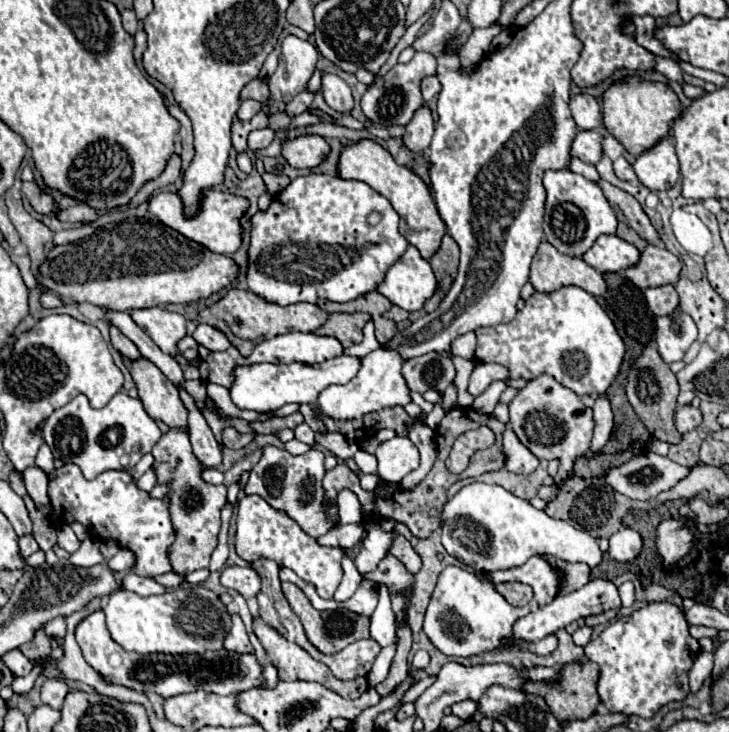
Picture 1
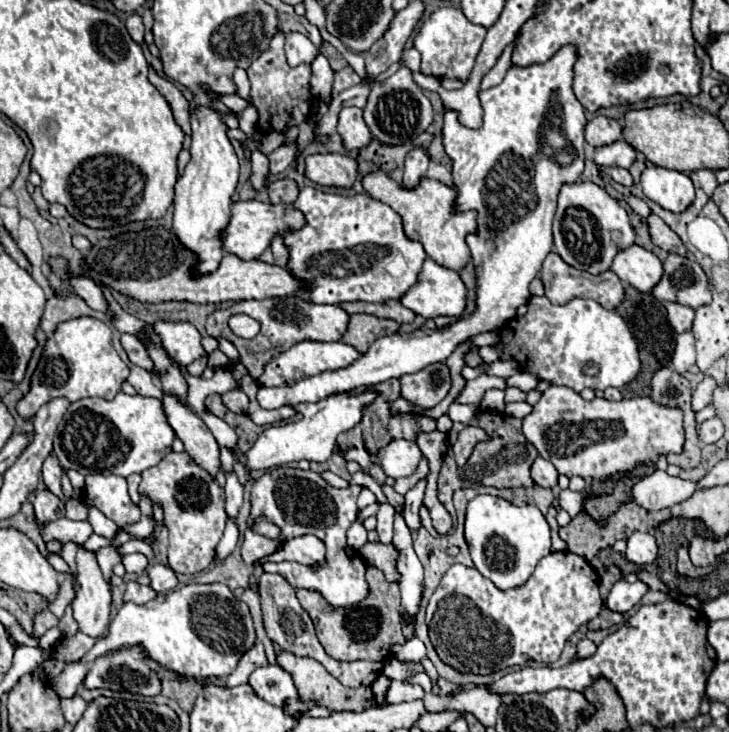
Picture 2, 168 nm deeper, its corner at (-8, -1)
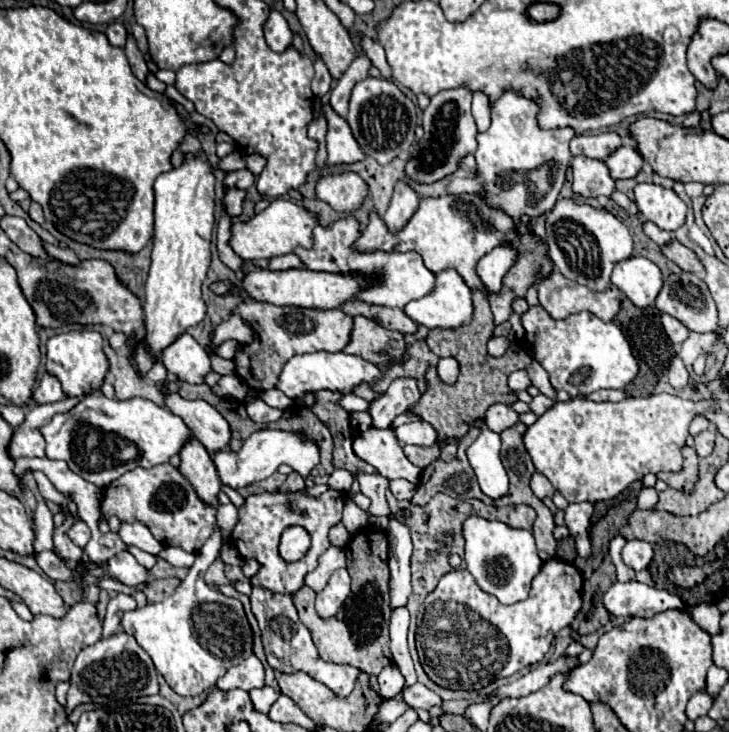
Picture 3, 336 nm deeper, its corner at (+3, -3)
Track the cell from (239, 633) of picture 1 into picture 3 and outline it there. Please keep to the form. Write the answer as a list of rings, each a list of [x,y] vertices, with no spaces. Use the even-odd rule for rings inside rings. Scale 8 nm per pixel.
[[[251,654],[247,660],[243,660],[237,666],[231,666],[223,678],[217,680],[217,688],[221,690],[251,690],[251,688],[261,688],[265,684],[265,672],[261,660]]]

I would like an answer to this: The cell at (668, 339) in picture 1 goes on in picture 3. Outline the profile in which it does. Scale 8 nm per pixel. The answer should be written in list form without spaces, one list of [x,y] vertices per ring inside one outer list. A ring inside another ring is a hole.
[[[675,356],[671,360],[671,366],[667,370],[667,378],[669,378],[669,384],[675,388],[675,390],[683,390],[689,382],[689,372],[685,370],[685,364],[679,356]]]

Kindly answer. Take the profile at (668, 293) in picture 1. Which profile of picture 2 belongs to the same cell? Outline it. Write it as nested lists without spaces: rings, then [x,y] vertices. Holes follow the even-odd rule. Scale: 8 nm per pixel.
[[[668,302],[666,312],[668,312],[668,322],[676,332],[688,332],[692,328],[692,322],[694,322],[694,310],[692,308]]]

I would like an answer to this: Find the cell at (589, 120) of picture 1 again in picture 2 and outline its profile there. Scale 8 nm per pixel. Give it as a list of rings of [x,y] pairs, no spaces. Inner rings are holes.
[[[596,116],[592,122],[586,124],[586,144],[594,148],[612,144],[622,138],[622,130],[624,126],[620,126],[620,122],[606,116]]]

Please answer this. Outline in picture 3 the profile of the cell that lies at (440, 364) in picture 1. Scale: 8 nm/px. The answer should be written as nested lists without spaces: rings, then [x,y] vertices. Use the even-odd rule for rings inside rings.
[[[397,378],[391,382],[385,394],[371,402],[369,414],[375,428],[387,428],[401,412],[413,408],[421,398],[421,390],[415,378]]]

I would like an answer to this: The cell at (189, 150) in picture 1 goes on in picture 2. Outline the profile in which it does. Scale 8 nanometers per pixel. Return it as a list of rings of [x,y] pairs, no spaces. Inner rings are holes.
[[[150,66],[150,72],[148,72],[148,80],[156,86],[156,90],[168,100],[168,104],[172,106],[172,112],[174,112],[174,118],[176,118],[176,124],[186,132],[190,134],[190,102],[182,96],[182,92],[164,76],[160,76],[152,66]]]

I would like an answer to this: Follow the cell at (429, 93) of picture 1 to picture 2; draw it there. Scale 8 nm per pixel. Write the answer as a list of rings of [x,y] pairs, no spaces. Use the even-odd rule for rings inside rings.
[[[406,46],[404,48],[404,52],[402,52],[402,66],[406,66],[406,68],[410,68],[412,72],[418,72],[420,70],[420,52],[416,50],[416,48],[410,48],[410,46]]]

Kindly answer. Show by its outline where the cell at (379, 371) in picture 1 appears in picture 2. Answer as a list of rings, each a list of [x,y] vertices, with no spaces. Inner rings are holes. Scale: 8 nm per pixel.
[[[344,392],[344,394],[332,394],[316,404],[302,404],[302,414],[304,414],[302,420],[292,422],[292,424],[282,424],[282,426],[270,426],[258,436],[254,446],[248,452],[244,452],[246,468],[268,470],[274,466],[286,466],[286,464],[300,462],[300,460],[326,462],[334,452],[336,436],[340,432],[354,428],[360,422],[364,406],[370,404],[374,396],[376,396],[374,392],[364,392],[358,396]]]

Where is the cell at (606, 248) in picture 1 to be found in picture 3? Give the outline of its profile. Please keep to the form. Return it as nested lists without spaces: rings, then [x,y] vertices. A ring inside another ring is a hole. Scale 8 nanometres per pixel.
[[[629,256],[615,264],[611,282],[639,308],[651,306],[657,298],[657,292],[661,290],[663,278],[659,268],[643,258],[643,256]]]

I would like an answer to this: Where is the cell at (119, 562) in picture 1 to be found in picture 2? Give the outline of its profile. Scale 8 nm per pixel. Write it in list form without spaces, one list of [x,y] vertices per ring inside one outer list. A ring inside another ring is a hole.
[[[128,554],[128,574],[144,574],[148,560],[144,554]]]

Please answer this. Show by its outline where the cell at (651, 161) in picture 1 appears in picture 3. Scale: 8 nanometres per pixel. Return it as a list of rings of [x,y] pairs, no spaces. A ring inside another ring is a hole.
[[[641,182],[635,186],[635,204],[647,220],[663,230],[677,230],[685,222],[687,206],[673,188]]]

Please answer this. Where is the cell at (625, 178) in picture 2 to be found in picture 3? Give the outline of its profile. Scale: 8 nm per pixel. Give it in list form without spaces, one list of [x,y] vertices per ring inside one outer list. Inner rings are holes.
[[[577,156],[571,162],[573,170],[573,192],[583,196],[611,196],[615,180],[609,176],[607,166],[601,160]]]

